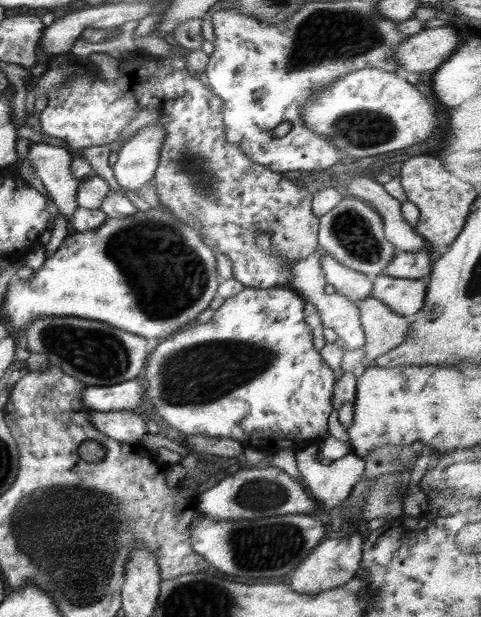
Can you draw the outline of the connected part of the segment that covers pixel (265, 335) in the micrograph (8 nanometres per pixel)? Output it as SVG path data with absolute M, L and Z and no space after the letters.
M277 286L266 289L244 288L235 296L226 299L224 304L214 312L214 316L206 324L196 324L182 332L174 333L174 336L161 340L160 345L149 355L141 375L142 384L145 386L147 402L150 407L156 408L160 417L171 427L188 435L200 434L210 438L232 438L244 446L254 448L266 448L270 452L270 446L274 450L290 448L290 446L302 446L308 440L319 440L328 434L328 418L336 413L332 406L333 388L335 386L334 372L324 363L320 354L314 350L312 331L305 322L305 299L289 286Z

